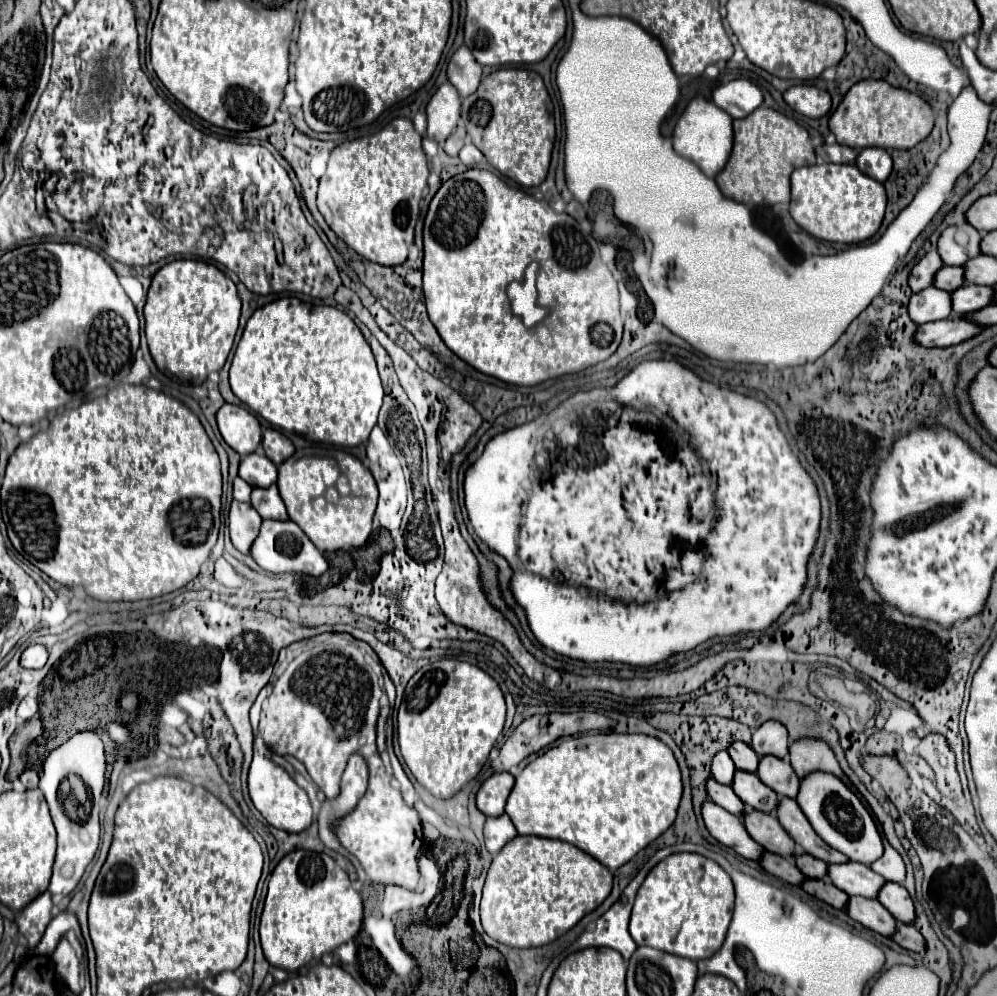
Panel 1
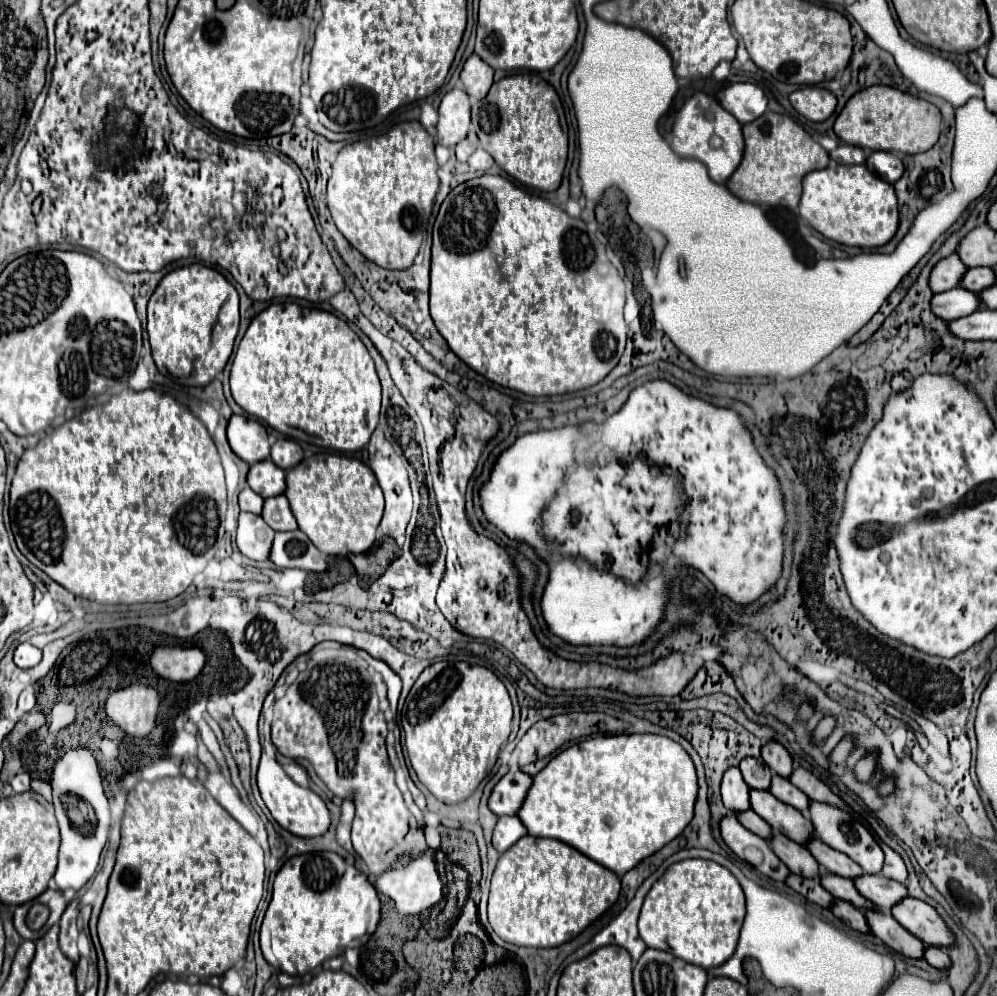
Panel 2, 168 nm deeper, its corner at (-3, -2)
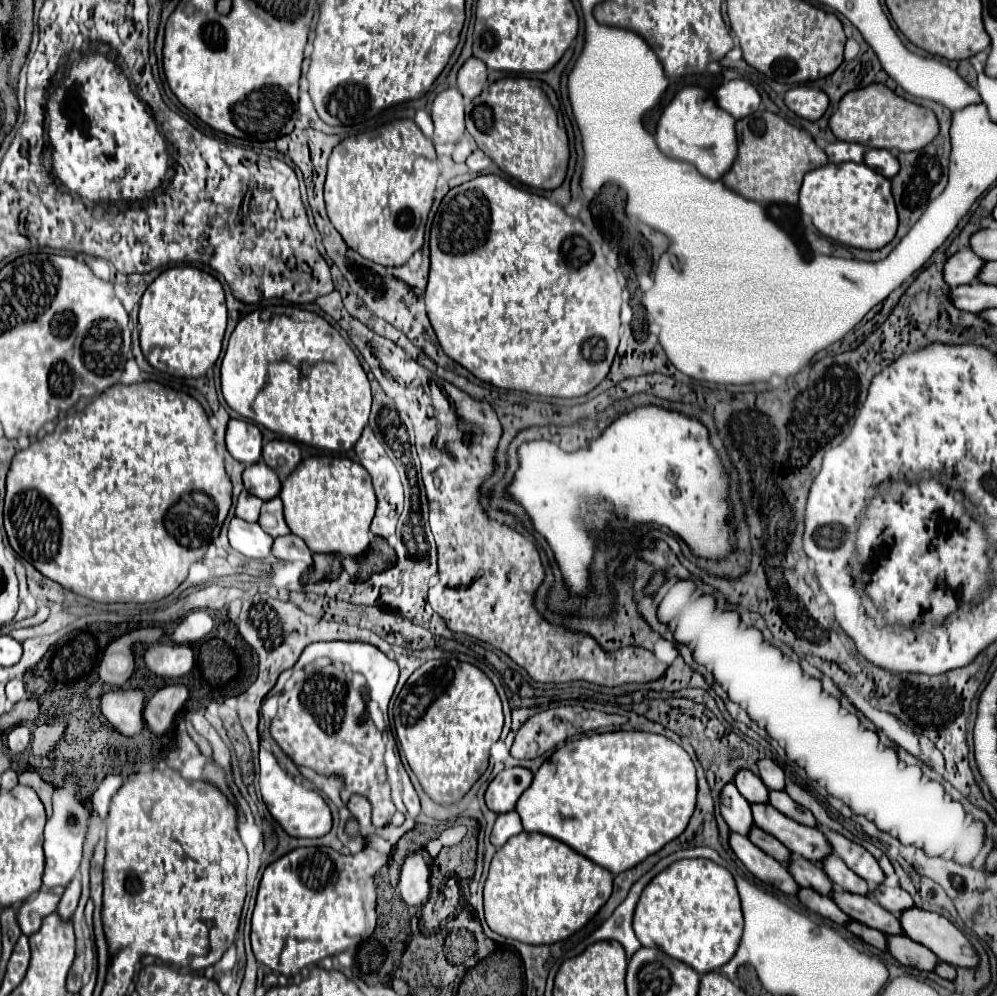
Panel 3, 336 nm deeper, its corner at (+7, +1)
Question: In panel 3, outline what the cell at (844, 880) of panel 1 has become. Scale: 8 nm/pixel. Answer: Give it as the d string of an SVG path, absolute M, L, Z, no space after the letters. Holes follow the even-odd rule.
M878 885L878 887L874 887L874 895L876 895L874 899L876 899L886 911L890 911L890 913L894 913L894 915L902 915L902 911L912 909L912 905L914 905L912 897L910 897L904 889L900 889L900 887Z

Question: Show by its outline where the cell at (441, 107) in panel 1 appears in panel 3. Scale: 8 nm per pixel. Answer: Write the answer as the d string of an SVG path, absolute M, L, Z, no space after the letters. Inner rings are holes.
M444 89L432 103L434 143L456 143L464 135L464 97L458 89Z

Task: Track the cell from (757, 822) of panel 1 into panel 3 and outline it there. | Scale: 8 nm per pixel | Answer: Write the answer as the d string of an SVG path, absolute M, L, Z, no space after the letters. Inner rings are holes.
M798 857L796 861L792 861L792 863L788 865L788 871L792 873L792 877L796 879L796 883L798 883L800 887L814 889L814 891L818 891L820 895L828 895L828 897L830 897L832 891L834 891L834 885L832 885L832 881L828 879L828 875L824 873L824 869L818 867L816 863L808 861L808 859Z

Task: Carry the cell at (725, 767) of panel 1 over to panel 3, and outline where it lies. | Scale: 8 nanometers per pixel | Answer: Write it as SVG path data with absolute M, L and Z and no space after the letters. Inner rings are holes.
M728 783L728 787L724 787L720 797L720 811L734 833L740 833L744 837L748 835L748 831L754 825L752 809L750 803L740 795L740 791L736 791L734 783Z

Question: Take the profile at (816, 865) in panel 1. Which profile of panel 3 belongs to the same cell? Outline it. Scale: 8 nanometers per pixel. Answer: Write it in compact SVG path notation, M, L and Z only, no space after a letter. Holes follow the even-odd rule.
M834 891L832 899L854 921L860 921L872 929L878 929L884 935L904 935L900 919L896 915L884 911L884 907L880 907L872 897L852 895L848 891Z

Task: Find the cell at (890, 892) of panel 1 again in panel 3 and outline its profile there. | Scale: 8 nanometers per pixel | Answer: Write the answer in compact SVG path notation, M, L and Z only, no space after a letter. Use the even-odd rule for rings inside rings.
M912 907L912 909L908 909L900 915L900 923L902 923L904 933L910 939L914 939L920 945L926 945L942 963L948 963L948 965L954 965L954 967L968 967L968 969L978 967L980 957L978 957L976 949L966 939L966 935L962 931L958 931L946 917L942 917L938 913L918 909L918 907Z

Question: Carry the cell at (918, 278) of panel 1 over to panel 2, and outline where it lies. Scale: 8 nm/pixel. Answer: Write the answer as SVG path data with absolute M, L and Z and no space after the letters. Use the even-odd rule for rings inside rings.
M950 254L950 256L942 258L942 260L934 266L934 270L930 272L930 282L928 282L928 286L930 286L930 290L932 290L934 294L936 294L936 292L946 292L946 290L950 290L950 288L956 288L958 282L960 282L960 278L962 278L962 274L964 274L966 270L968 270L968 268L960 262L958 254Z

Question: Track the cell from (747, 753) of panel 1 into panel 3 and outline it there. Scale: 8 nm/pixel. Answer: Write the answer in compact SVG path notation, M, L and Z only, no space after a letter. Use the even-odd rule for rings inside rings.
M738 771L738 775L736 775L736 787L738 787L738 791L740 791L740 795L748 801L748 803L752 803L752 805L756 805L756 803L768 803L768 789L764 787L764 783L762 783L762 779L756 775L756 773L752 773L752 771Z

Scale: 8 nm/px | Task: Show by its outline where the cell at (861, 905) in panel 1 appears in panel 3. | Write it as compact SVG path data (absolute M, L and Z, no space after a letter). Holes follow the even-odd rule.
M888 937L888 951L904 967L914 967L920 971L934 971L938 957L924 945L912 941L910 937Z

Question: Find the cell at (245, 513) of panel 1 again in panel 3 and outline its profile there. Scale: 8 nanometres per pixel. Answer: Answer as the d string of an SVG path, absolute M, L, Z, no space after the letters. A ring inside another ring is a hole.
M234 517L228 529L230 545L250 559L264 559L270 555L274 537L270 537L258 523L244 523L244 519Z

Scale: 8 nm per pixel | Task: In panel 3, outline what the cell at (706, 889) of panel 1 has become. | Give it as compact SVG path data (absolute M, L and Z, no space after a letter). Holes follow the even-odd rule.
M682 859L658 873L646 885L634 913L634 931L644 947L662 949L700 975L718 971L732 959L742 929L744 919L734 877L708 859Z

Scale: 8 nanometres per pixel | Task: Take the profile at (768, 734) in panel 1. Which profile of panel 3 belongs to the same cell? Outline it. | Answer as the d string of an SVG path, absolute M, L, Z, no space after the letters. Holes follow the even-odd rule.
M772 759L758 761L758 775L768 789L772 789L772 791L784 789L784 771Z

